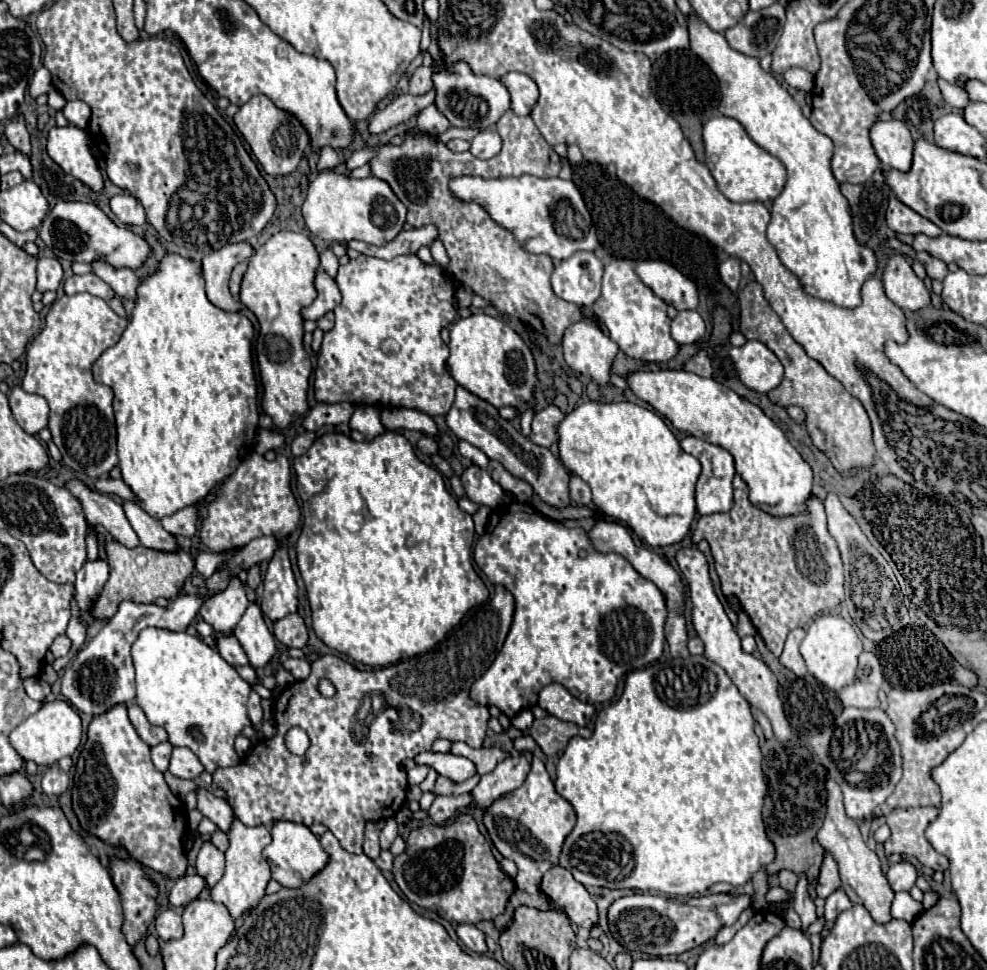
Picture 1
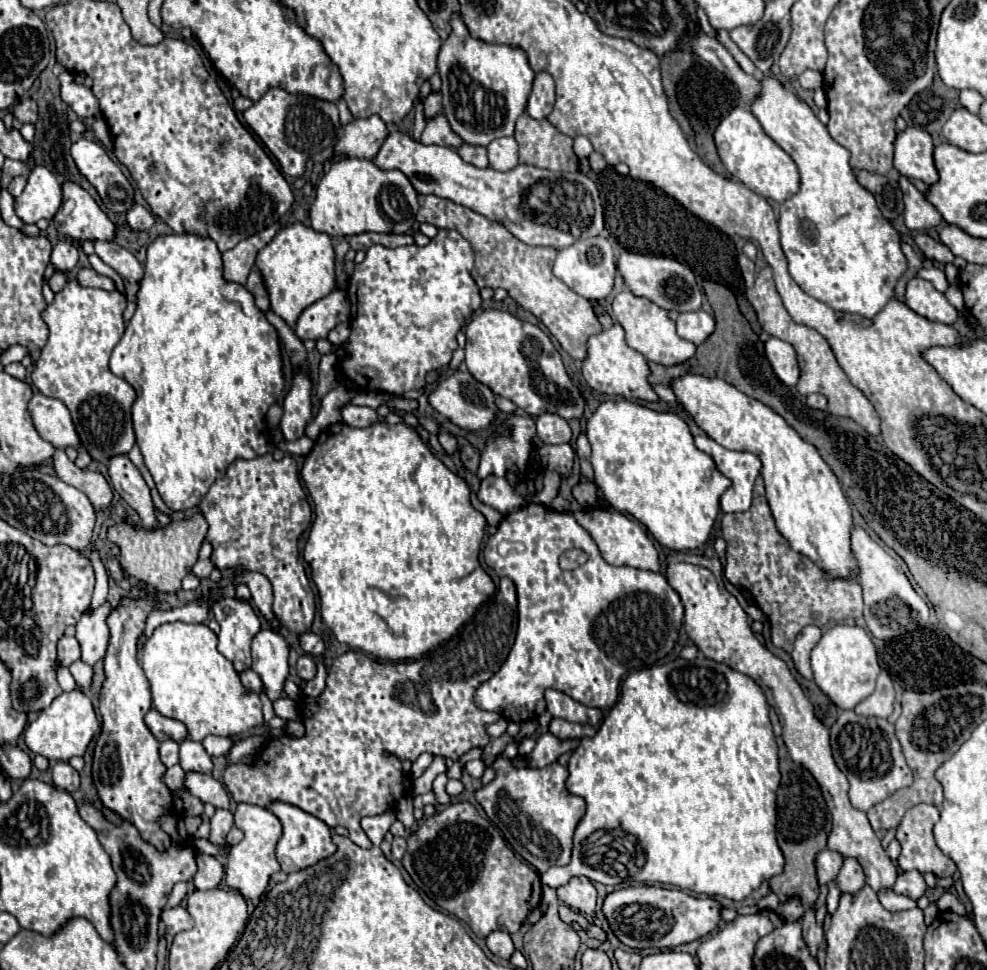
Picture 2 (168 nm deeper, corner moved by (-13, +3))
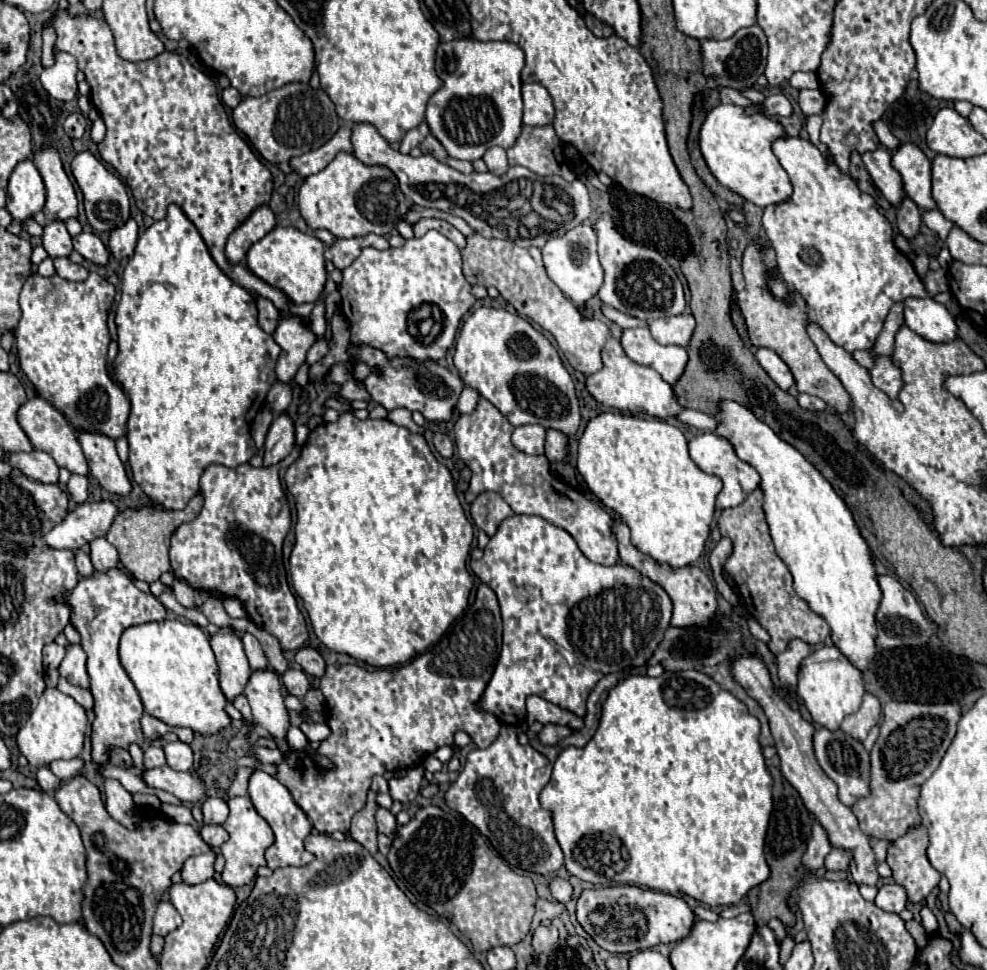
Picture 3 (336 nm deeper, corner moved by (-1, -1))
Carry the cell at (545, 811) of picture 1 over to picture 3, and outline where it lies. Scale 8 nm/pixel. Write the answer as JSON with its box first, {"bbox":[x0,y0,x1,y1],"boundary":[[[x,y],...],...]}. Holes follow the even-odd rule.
{"bbox":[446,726,564,876],"boundary":[[[502,726],[498,738],[488,748],[472,750],[466,756],[466,764],[460,770],[458,780],[446,792],[446,804],[452,810],[458,810],[468,822],[472,822],[510,866],[544,876],[554,874],[564,864],[564,856],[552,830],[552,814],[548,814],[548,810],[540,806],[540,790],[550,782],[550,776],[552,764],[548,762],[548,758],[536,752],[530,744],[520,746],[514,726]]]}

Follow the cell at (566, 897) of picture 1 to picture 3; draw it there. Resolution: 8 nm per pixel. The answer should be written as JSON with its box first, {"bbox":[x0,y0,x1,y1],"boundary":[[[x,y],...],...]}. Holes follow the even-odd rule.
{"bbox":[550,878,572,904],"boundary":[[[562,878],[552,880],[550,882],[550,892],[552,892],[552,898],[556,902],[566,904],[568,900],[572,900],[572,884],[568,880],[562,880]]]}

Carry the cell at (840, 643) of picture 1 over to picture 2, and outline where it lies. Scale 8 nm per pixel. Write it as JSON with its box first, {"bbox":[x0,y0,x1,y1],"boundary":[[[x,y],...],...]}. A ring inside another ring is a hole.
{"bbox":[810,624,880,710],"boundary":[[[838,624],[826,630],[820,642],[816,644],[816,648],[812,650],[810,662],[814,670],[814,682],[840,710],[854,710],[858,702],[868,698],[874,692],[876,678],[880,674],[876,648],[870,636],[858,626]]]}

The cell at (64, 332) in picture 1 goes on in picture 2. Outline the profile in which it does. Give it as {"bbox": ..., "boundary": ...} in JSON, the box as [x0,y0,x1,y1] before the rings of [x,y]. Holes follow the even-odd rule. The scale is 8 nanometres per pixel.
{"bbox":[32,278,136,462],"boundary":[[[76,278],[68,280],[66,286],[54,294],[52,304],[48,304],[42,312],[42,320],[50,334],[32,372],[32,382],[42,394],[68,406],[76,432],[80,434],[82,448],[94,460],[102,462],[106,462],[112,454],[130,452],[136,442],[130,416],[136,392],[126,380],[114,376],[108,368],[110,354],[126,328],[122,320],[124,308],[126,298],[120,292],[86,288],[80,286]]]}

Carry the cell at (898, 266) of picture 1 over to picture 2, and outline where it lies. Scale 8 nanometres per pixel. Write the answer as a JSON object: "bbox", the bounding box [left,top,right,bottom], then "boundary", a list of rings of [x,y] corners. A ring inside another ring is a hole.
{"bbox":[906,278,958,326],"boundary":[[[912,278],[906,286],[906,304],[920,316],[952,326],[958,320],[958,310],[938,292],[928,280]]]}

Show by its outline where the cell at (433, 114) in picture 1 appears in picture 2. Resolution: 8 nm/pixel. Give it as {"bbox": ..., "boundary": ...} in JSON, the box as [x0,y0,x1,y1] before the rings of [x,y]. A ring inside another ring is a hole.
{"bbox":[422,114,462,148],"boundary":[[[444,114],[436,118],[436,122],[428,122],[426,130],[422,132],[422,144],[438,144],[438,146],[450,146],[450,148],[460,148],[462,142],[452,134],[452,128],[448,122],[444,122]]]}

